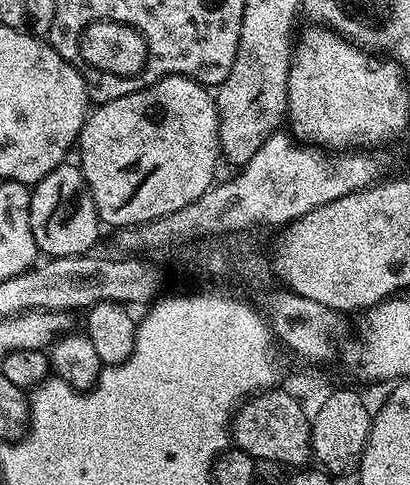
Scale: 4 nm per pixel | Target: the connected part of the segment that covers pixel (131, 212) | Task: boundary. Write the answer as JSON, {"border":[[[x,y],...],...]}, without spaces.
{"border":[[[159,77],[157,81],[146,84],[135,93],[124,95],[120,99],[103,101],[97,107],[89,110],[85,123],[76,142],[76,164],[82,173],[82,184],[86,187],[89,204],[96,207],[98,220],[103,226],[129,227],[131,225],[142,225],[146,221],[155,221],[164,215],[172,215],[172,211],[180,211],[188,207],[188,203],[196,203],[200,195],[207,193],[215,184],[214,172],[218,169],[220,162],[220,150],[218,147],[218,111],[215,98],[207,86],[199,85],[190,77]]]}

